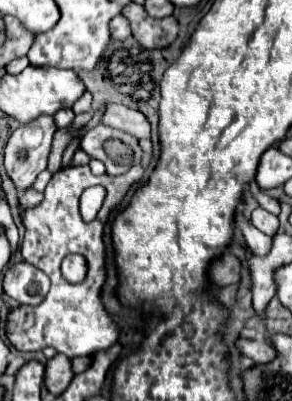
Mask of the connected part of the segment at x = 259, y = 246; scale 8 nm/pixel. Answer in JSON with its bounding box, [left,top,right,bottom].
[234,209,270,255]

